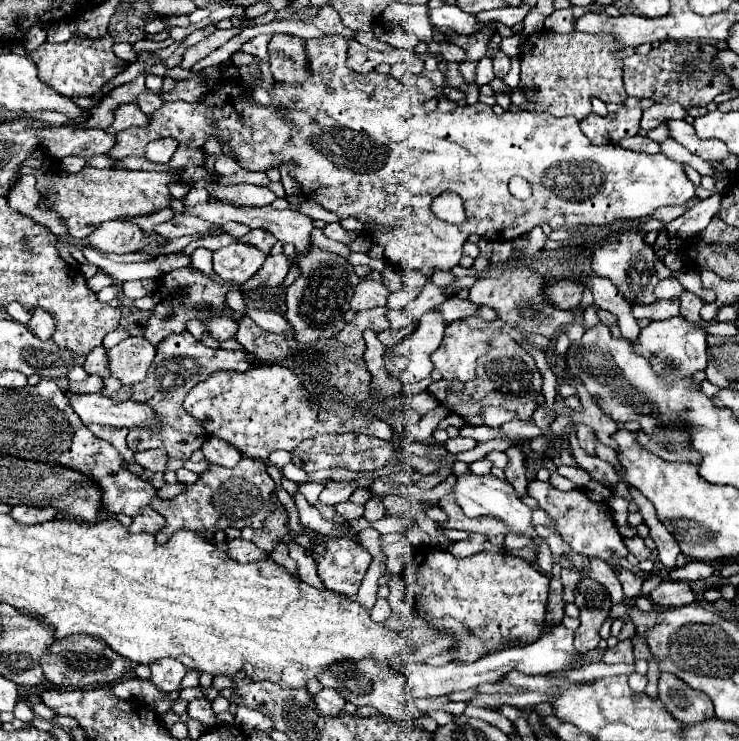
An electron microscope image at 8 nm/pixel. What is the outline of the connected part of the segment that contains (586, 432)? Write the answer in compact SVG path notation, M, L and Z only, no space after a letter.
M575 424L577 428L577 440L579 440L579 446L587 452L587 454L595 454L595 432L585 426L585 424Z

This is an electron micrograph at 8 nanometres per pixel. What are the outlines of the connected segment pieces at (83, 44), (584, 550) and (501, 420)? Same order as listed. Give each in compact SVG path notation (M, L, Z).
M73 36L69 42L63 44L49 44L43 42L37 50L27 50L27 56L35 62L39 78L51 86L55 92L63 96L93 96L107 84L113 76L125 70L127 62L117 58L111 50L113 38L83 38L83 36Z
M531 480L527 486L527 494L533 496L539 504L541 510L545 510L557 532L561 534L561 538L579 554L583 556L597 556L605 562L609 560L619 560L619 558L627 558L629 550L623 544L621 534L617 532L617 526L613 522L613 516L609 512L609 508L605 504L599 502L591 502L589 496L585 494L585 490L581 488L573 488L571 492L561 492L557 490L553 484L549 482L541 482L541 480Z
M487 406L487 408L483 408L481 418L485 420L485 426L501 426L501 424L505 424L505 422L517 418L517 414L515 414L515 412L507 412L505 408Z

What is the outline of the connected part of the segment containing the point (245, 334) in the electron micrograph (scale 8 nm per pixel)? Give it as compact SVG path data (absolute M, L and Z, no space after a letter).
M247 316L239 320L239 330L235 338L247 352L247 360L251 360L253 364L263 364L263 366L279 364L289 354L285 334L267 332Z

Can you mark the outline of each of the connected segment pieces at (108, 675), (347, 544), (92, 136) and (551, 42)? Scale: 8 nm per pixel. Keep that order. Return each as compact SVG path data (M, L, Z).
M67 636L55 640L41 660L43 674L49 684L57 688L83 688L83 686L107 686L119 682L129 674L129 660L123 660L115 650L107 648L103 640L93 636Z
M331 536L313 546L313 556L317 562L317 572L327 588L355 598L371 564L371 554L367 552L367 548L355 544L353 540Z
M71 126L39 128L37 136L43 140L43 148L47 148L53 158L99 156L109 152L115 144L115 136L105 130L81 130Z
M541 30L531 34L521 48L521 80L511 92L511 102L519 106L519 110L527 112L551 112L553 116L575 116L583 120L591 112L591 98L597 96L603 102L623 102L627 92L623 88L623 62L615 60L611 54L617 50L615 40L611 36L599 34L557 34L549 30Z

